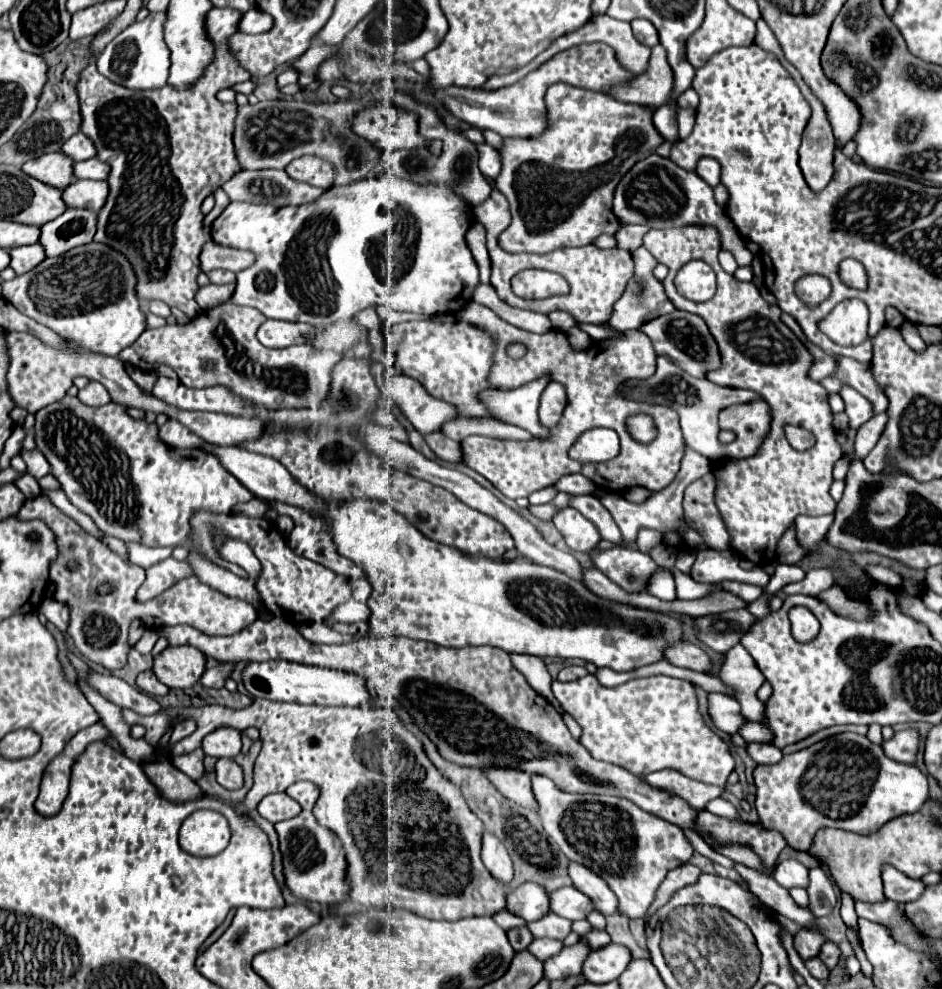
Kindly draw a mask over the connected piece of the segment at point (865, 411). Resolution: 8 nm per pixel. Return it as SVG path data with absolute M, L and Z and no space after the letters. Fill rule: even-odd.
M845 386L843 390L839 390L839 396L845 402L845 414L849 416L849 426L851 428L859 428L863 422L867 422L871 418L871 404L867 404L867 400L851 390L851 386Z

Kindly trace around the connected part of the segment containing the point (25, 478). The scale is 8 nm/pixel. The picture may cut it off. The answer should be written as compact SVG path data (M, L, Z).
M25 472L25 474L21 474L21 476L19 476L17 486L19 486L19 488L21 488L21 492L25 494L25 498L35 498L35 496L39 496L39 494L41 494L41 488L39 488L37 480L35 480L29 472Z

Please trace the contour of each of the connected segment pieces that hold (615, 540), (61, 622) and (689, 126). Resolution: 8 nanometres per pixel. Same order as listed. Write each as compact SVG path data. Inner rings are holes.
M575 496L571 500L571 506L575 506L583 516L587 516L589 522L597 527L602 539L616 546L622 543L622 535L613 520L613 516L607 512L607 508L593 496Z
M53 598L45 600L39 608L39 612L43 612L47 616L49 622L53 622L63 634L67 632L67 626L69 626L69 610L67 606L63 606L61 602L55 602Z
M675 104L675 112L677 112L677 122L679 122L679 138L687 138L695 126L695 110L681 108Z

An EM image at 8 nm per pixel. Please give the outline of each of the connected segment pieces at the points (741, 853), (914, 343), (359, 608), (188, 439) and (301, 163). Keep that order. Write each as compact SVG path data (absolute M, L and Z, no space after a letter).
M703 836L703 838L707 840L707 844L711 844L713 848L717 848L717 852L721 852L723 856L729 856L731 860L735 860L735 862L739 862L739 864L745 864L745 866L749 866L749 868L761 870L759 858L757 858L751 850L747 850L745 846L725 846L725 848L719 848L709 836Z
M903 322L903 324L899 326L899 332L901 332L903 340L905 340L913 350L923 350L923 348L925 348L925 342L923 342L923 338L919 336L919 330L917 330L917 326L915 326L913 322Z
M349 600L341 606L337 606L333 610L333 614L323 622L323 624L335 624L335 622L361 622L361 620L369 620L371 610L367 604L357 602L357 600Z
M167 420L161 428L159 428L159 436L169 444L169 446L177 446L177 448L199 448L199 444L203 442L197 434L191 434L183 424L179 424L177 420Z
M301 156L297 160L293 160L285 172L299 182L307 182L319 188L329 188L333 186L333 178L335 178L335 168L331 166L331 162L327 162L325 158L319 156Z

